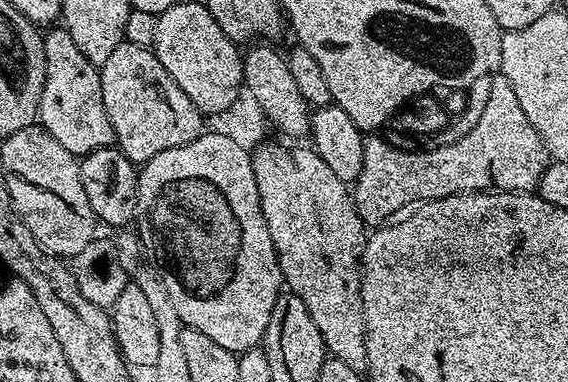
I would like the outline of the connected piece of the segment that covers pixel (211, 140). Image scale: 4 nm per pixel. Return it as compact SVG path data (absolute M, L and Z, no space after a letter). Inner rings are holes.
M203 132L196 140L183 146L168 148L168 152L160 152L152 156L138 171L138 217L136 227L142 237L142 246L146 249L146 258L168 292L168 300L172 300L172 308L176 308L176 316L180 316L183 327L204 332L204 336L216 340L220 348L228 348L228 352L240 355L245 350L255 349L265 339L268 320L272 316L272 308L279 294L283 293L284 283L282 269L278 263L278 253L272 244L272 236L268 232L268 224L264 220L264 212L260 208L260 192L254 175L254 159L251 151L240 148L235 141L213 132Z

